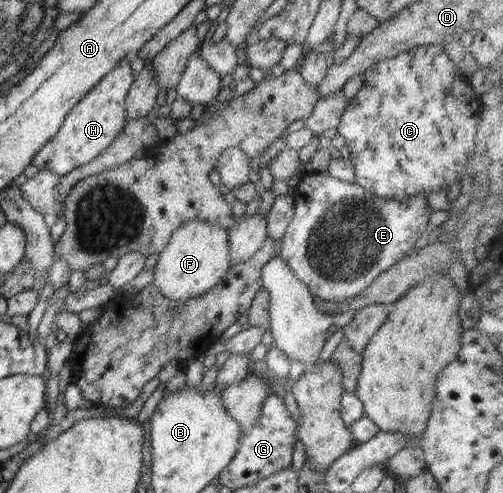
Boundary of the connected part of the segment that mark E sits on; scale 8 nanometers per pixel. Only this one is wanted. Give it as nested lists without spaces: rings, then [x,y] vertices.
[[[328,171],[303,174],[295,188],[294,216],[281,238],[279,256],[309,288],[312,297],[338,304],[362,294],[382,271],[402,260],[416,240],[426,231],[433,210],[427,197],[416,195],[404,199],[383,199],[359,184],[332,177]]]

